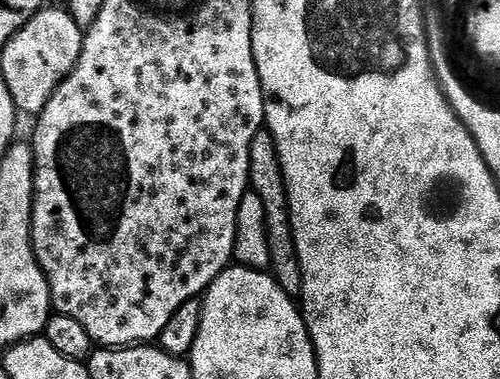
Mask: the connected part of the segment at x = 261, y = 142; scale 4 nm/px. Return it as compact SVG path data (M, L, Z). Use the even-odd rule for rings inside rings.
M263 129L252 137L250 146L250 181L249 190L264 201L264 217L266 218L266 232L268 233L268 257L270 258L269 274L274 280L292 297L301 296L302 293L302 270L296 253L296 241L294 230L290 224L290 206L286 196L286 182L282 176L280 157L276 149L276 141L270 136L270 132Z

